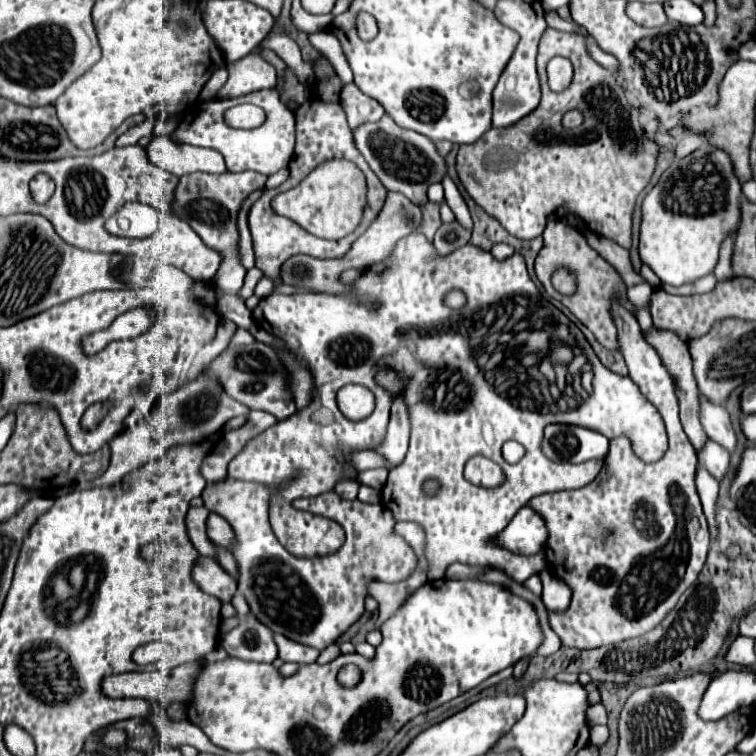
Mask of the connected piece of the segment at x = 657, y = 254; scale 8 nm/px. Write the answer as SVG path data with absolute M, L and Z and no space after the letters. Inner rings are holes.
M701 145L691 155L677 159L663 171L659 183L645 195L641 203L641 229L639 229L639 257L647 263L653 273L667 285L683 285L709 275L715 269L719 257L719 245L723 237L737 231L741 211L739 211L741 183L733 173L733 165L727 153L711 145Z

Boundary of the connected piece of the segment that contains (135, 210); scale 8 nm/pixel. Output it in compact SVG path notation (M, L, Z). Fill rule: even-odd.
M125 203L111 219L107 219L105 229L119 237L145 239L149 235L149 223L153 219L153 207L141 203Z

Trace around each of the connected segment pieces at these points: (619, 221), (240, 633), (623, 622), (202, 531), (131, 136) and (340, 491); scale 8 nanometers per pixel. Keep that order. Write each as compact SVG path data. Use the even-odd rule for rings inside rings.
M551 27L545 29L539 41L537 71L541 79L541 103L531 115L523 117L519 123L507 129L489 129L479 141L471 145L461 145L457 153L457 175L473 197L491 217L495 217L511 235L517 239L539 237L549 219L563 219L565 213L575 213L587 223L593 233L603 233L603 237L615 241L617 245L631 247L631 217L633 203L641 189L649 183L653 167L657 161L657 145L645 137L639 127L639 111L625 109L625 93L617 83L615 75L603 69L587 55L587 39L579 33L561 33ZM563 55L571 59L577 77L575 83L563 93L553 93L547 87L545 65L551 57ZM569 109L579 109L585 117L583 125L577 129L565 129L561 117Z
M253 615L245 617L241 627L235 627L223 635L221 647L229 653L229 657L243 661L273 663L277 659L277 645L273 641L271 629L259 623Z
M619 303L611 307L611 315L615 319L615 327L619 329L619 351L627 361L629 377L641 389L645 399L649 399L649 403L653 403L661 413L669 435L669 449L657 463L643 463L637 459L627 439L613 439L609 443L605 465L591 485L583 487L581 491L543 493L535 499L529 499L527 503L527 507L537 511L547 525L547 569L551 575L563 579L571 589L571 603L567 611L549 611L549 625L559 635L563 647L577 649L613 645L651 631L675 607L681 593L697 579L709 549L707 519L695 489L695 471L699 465L697 453L691 447L691 441L687 439L679 421L675 381L661 363L655 349L643 339L635 315L625 307L619 307Z
M189 507L185 523L187 523L189 539L195 545L195 549L205 557L215 557L215 547L207 537L207 525L205 525L207 515L209 511L205 507Z
M141 123L139 125L135 125L135 127L131 127L129 131L125 131L119 139L117 139L117 145L119 147L123 147L123 145L135 145L141 137L151 137L153 135L153 131L141 131Z
M341 481L341 483L335 485L333 491L335 491L337 495L341 495L343 499L357 499L357 491L359 491L359 487L361 487L361 485L355 483L355 481L345 481L345 483Z

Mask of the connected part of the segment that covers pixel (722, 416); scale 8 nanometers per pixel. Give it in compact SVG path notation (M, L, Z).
M699 395L699 421L703 423L705 433L715 439L717 443L721 443L723 447L727 447L727 451L735 449L735 431L731 427L731 419L729 413L725 411L725 407L711 403L709 399L703 399L703 395Z

